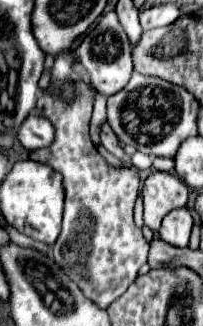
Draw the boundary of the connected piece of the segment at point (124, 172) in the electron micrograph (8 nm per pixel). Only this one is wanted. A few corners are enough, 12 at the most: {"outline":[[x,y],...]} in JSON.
{"outline":[[60,53],[36,113],[56,141],[30,159],[64,177],[54,261],[106,309],[148,257],[140,175],[88,141],[92,89]]}

